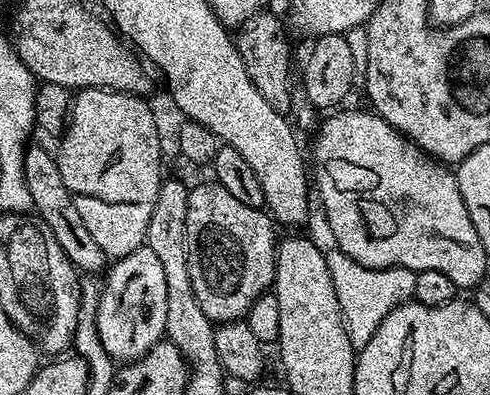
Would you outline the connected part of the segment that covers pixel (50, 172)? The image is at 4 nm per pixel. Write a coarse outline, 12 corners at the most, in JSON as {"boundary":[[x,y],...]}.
{"boundary":[[30,144],[23,174],[32,208],[78,272],[107,258],[89,235],[54,154]]}

